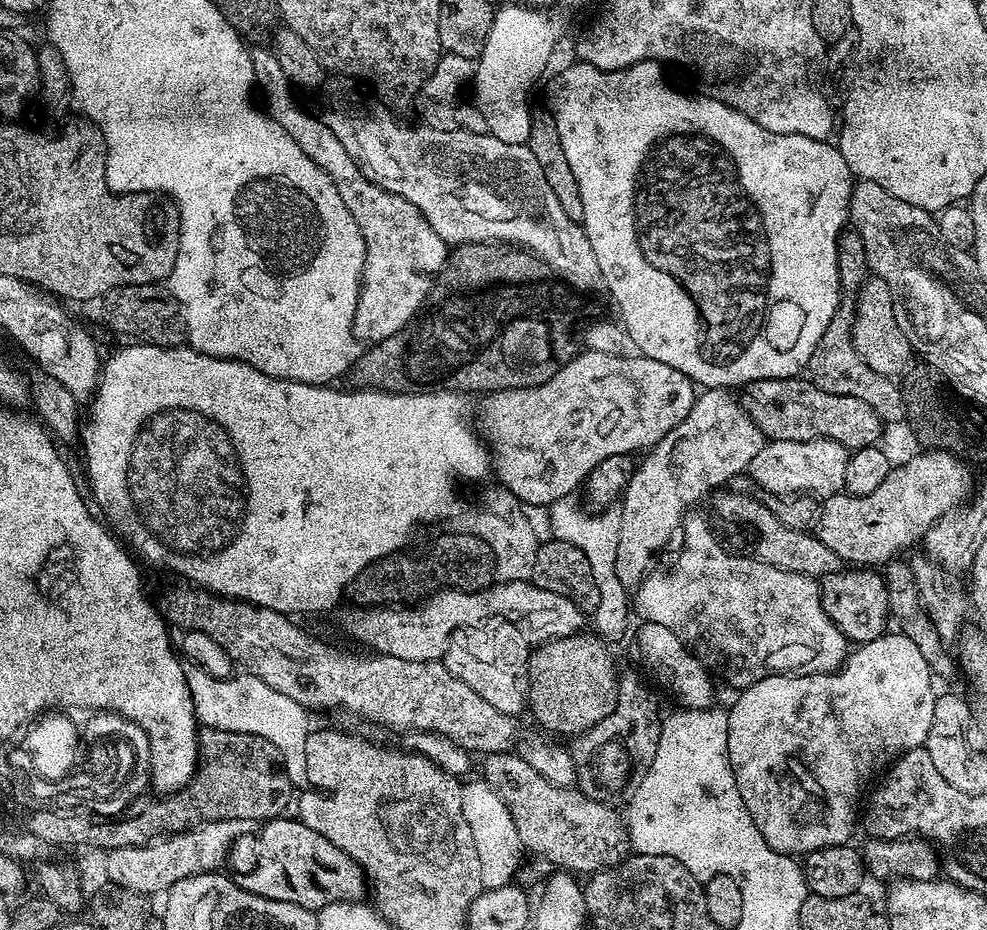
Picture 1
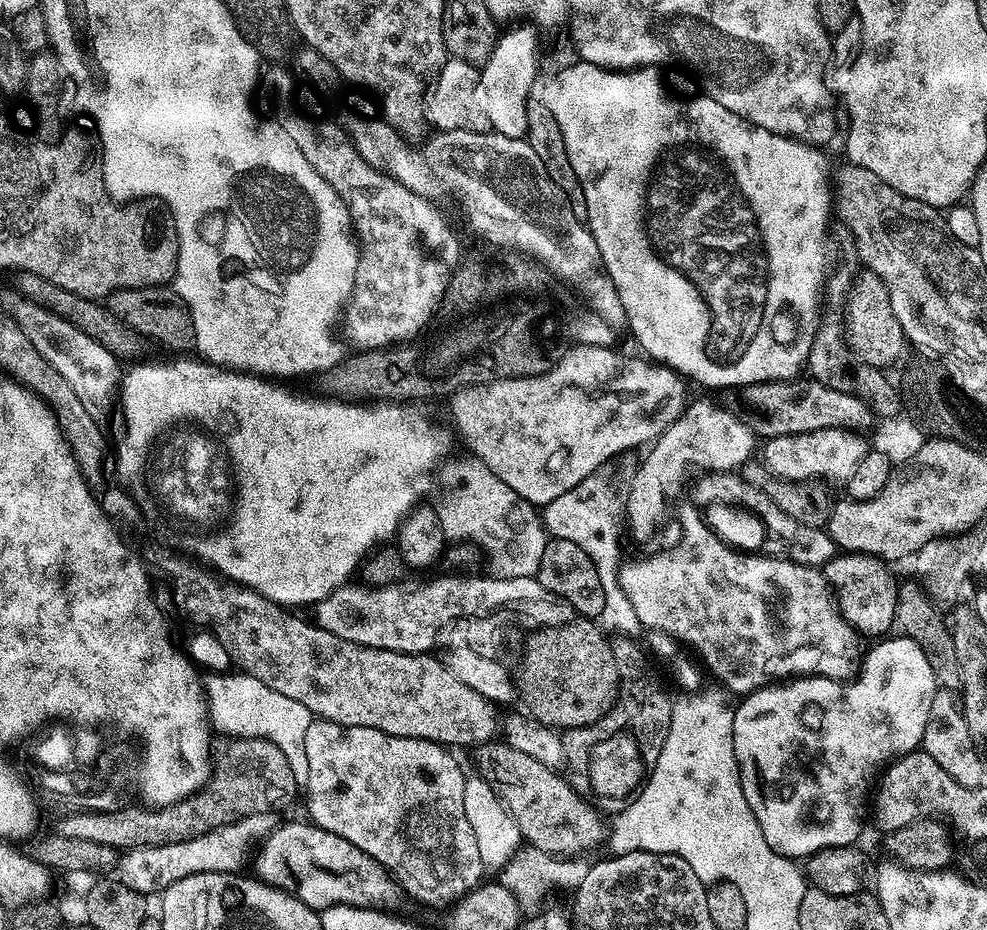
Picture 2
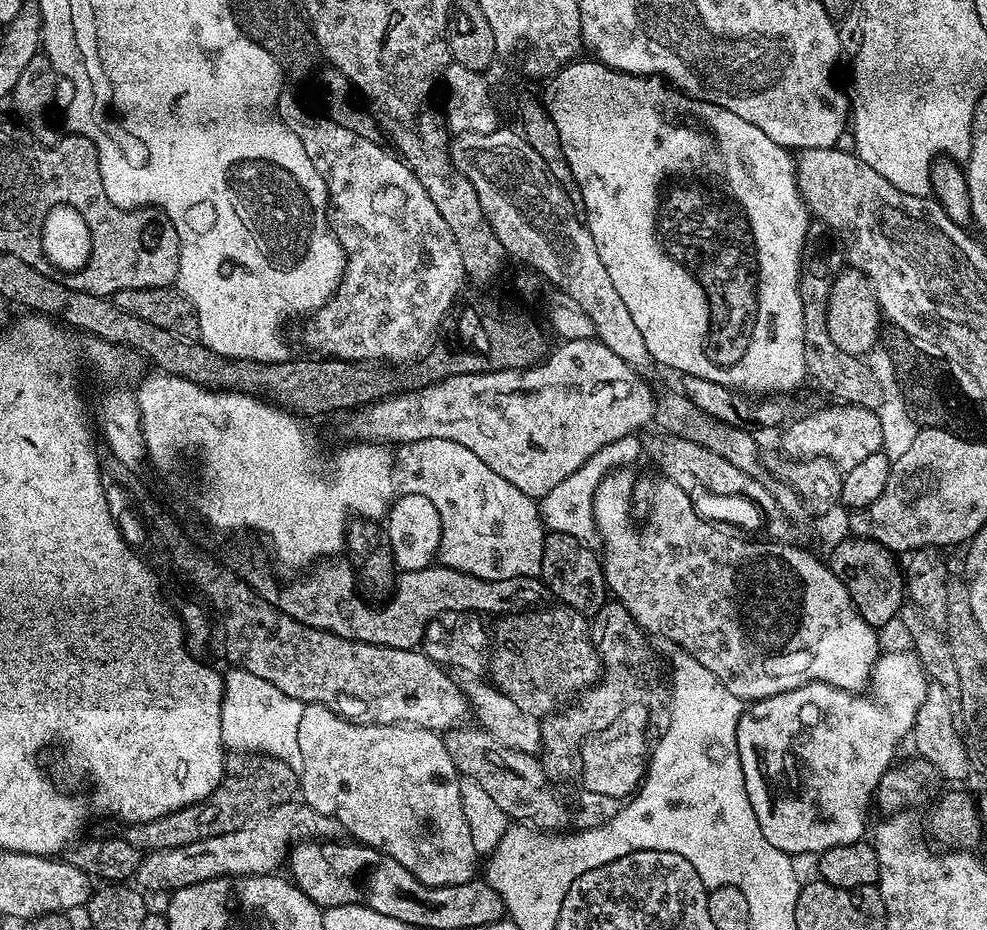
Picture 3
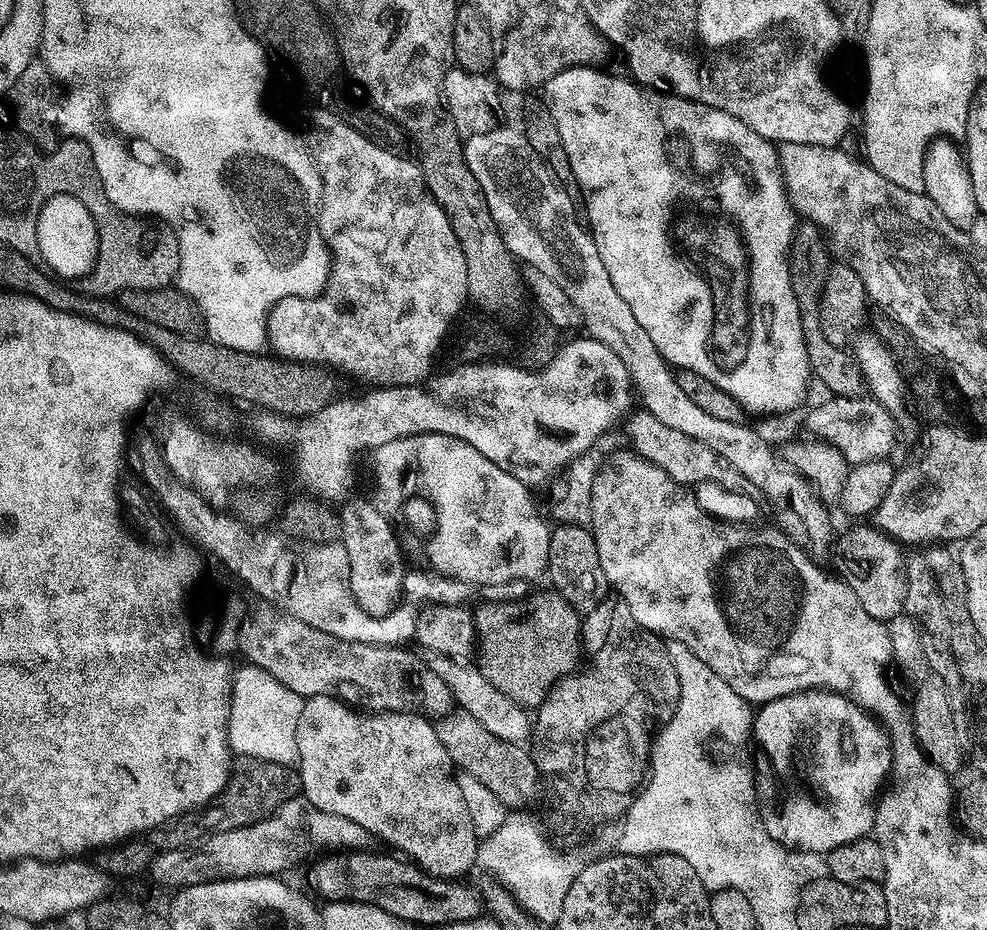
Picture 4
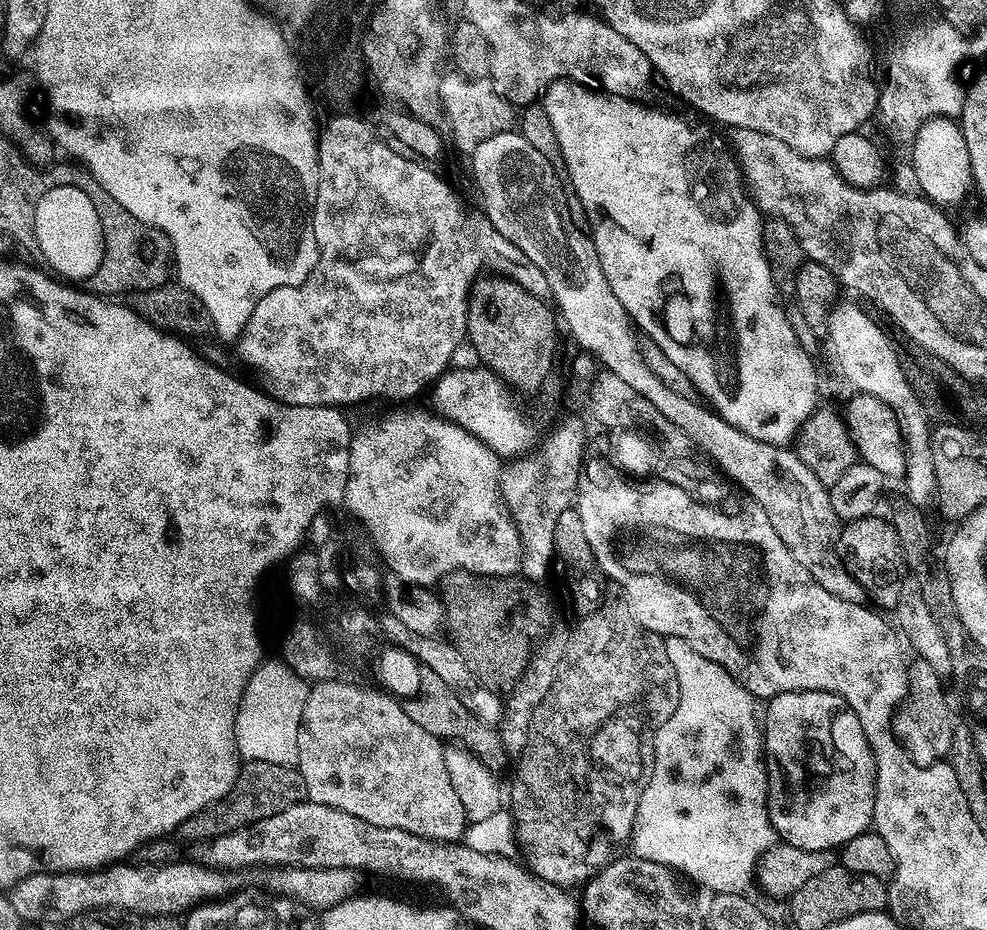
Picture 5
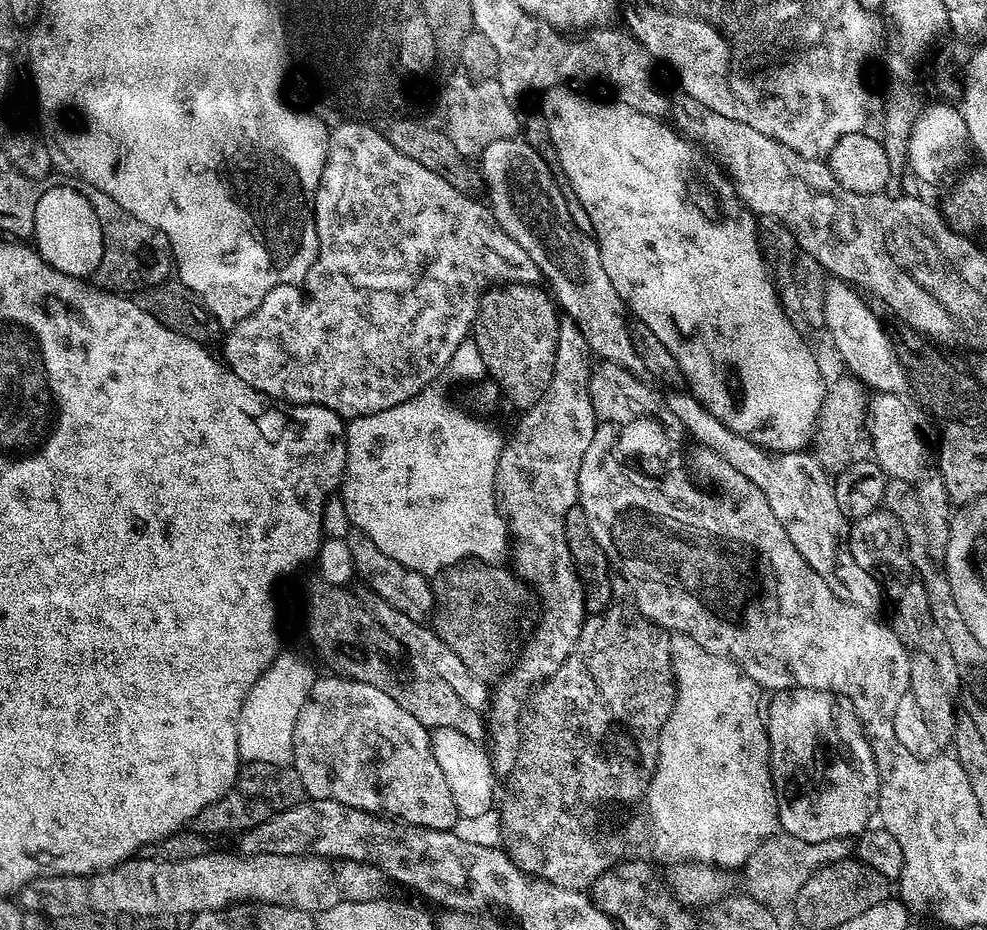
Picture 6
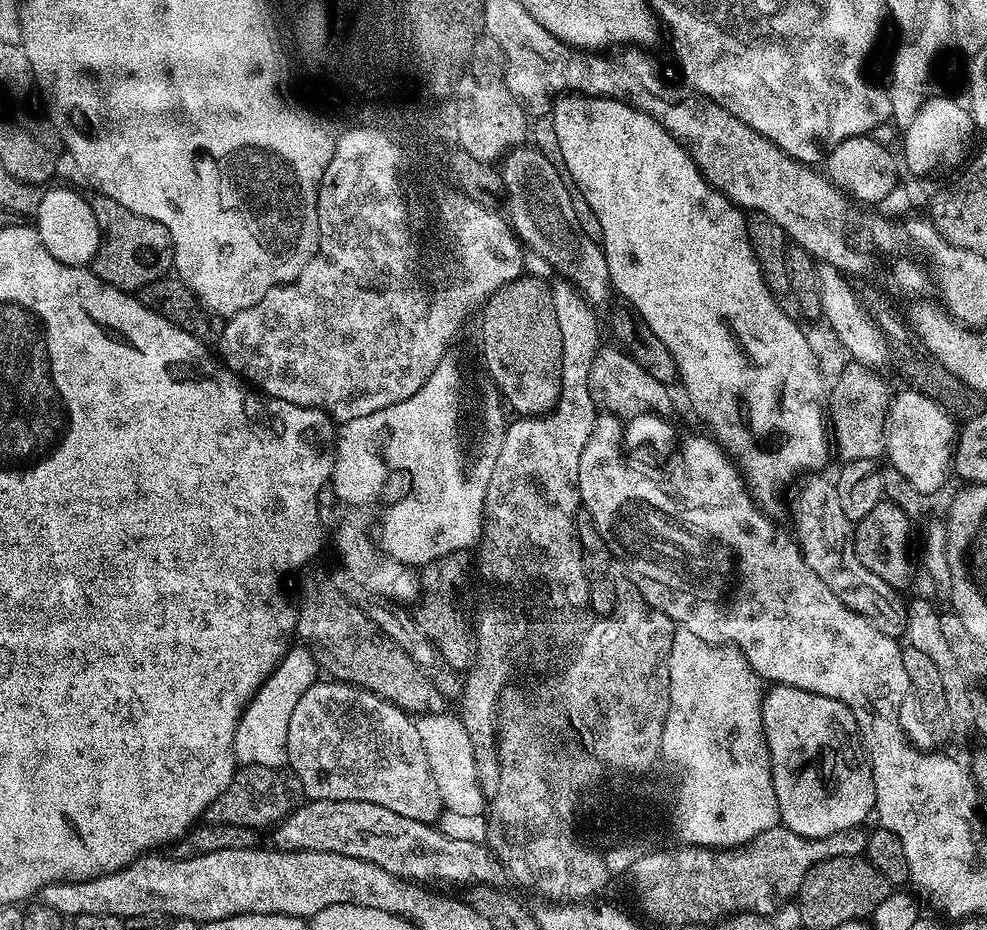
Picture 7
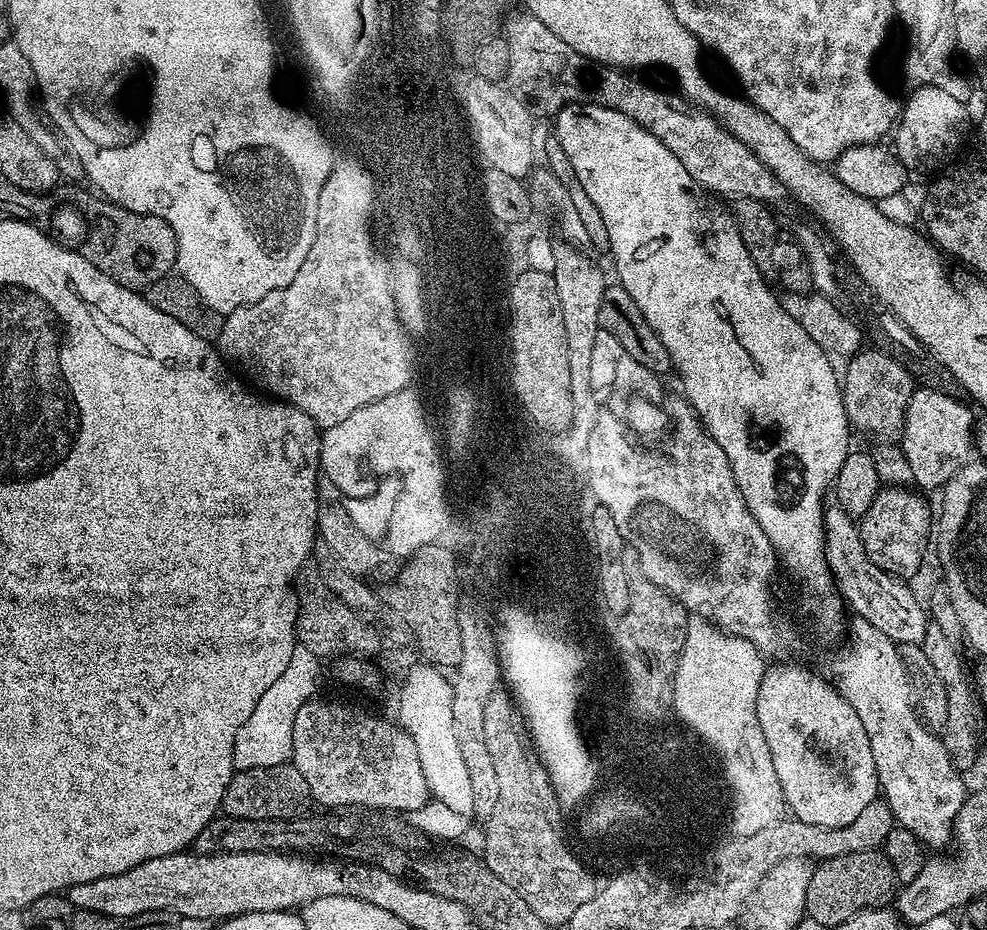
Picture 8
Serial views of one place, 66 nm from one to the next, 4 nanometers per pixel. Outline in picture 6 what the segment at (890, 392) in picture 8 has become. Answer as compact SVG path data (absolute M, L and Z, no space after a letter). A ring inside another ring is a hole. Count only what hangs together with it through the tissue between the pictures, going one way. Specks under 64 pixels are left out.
M843 374L825 389L823 405L817 416L814 432L818 438L818 458L823 467L835 470L848 467L858 460L865 460L871 453L871 439L867 426L870 414L870 395L867 385L853 374Z

